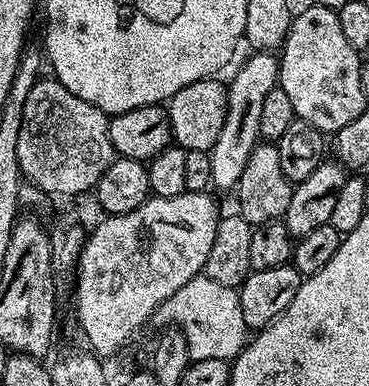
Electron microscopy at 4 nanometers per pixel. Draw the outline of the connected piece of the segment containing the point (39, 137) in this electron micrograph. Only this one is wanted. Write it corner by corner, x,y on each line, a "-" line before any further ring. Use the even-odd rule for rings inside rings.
56,77
48,78
37,81
23,106
18,141
21,174
26,180
33,179
34,185
49,195
92,192
115,158
109,132
110,116
75,97

